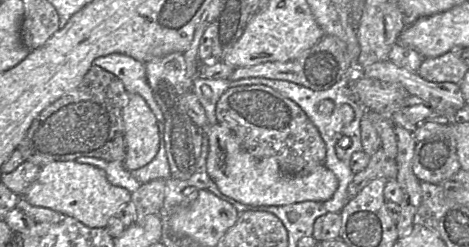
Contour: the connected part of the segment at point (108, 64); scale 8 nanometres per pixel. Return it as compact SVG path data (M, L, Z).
M112 53L96 58L93 64L118 77L129 94L138 94L144 98L158 123L164 123L163 114L147 81L145 63L126 54Z

